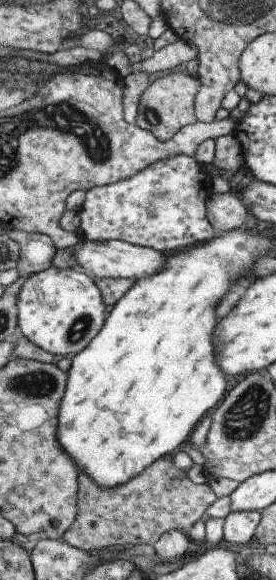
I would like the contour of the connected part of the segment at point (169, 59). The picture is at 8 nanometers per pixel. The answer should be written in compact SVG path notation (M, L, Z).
M176 40L175 42L155 51L150 58L132 60L130 73L145 71L146 73L158 73L158 71L170 71L176 65L182 65L197 57L197 49L193 43Z

